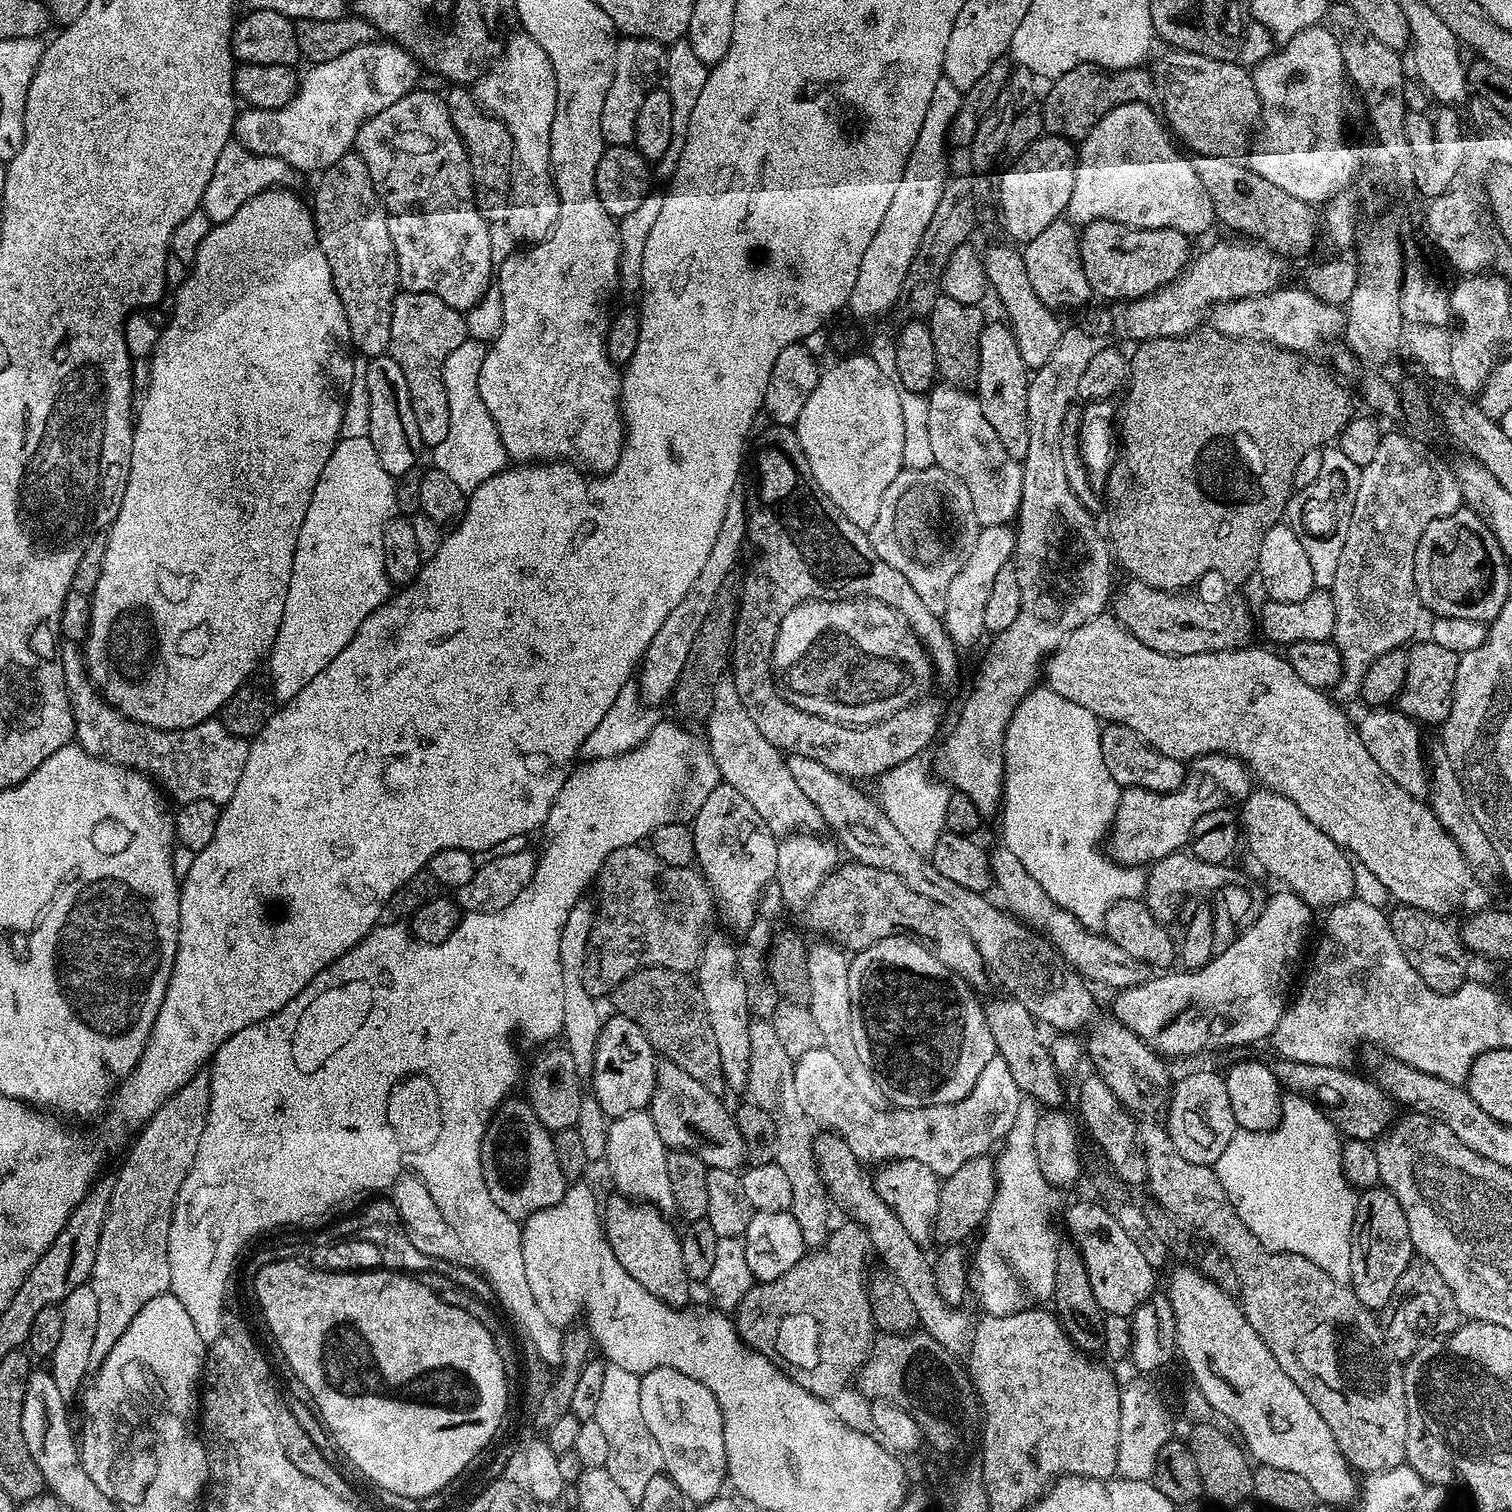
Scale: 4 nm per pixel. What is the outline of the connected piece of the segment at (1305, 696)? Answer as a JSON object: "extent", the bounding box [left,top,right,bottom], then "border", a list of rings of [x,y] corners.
{"extent":[1042,614,1489,918],"border":[[[1103,614],[1078,626],[1078,630],[1069,634],[1056,647],[1055,652],[1049,655],[1042,672],[1046,677],[1047,687],[1062,694],[1062,698],[1070,698],[1070,702],[1078,702],[1078,706],[1086,706],[1086,710],[1093,712],[1101,721],[1130,726],[1130,730],[1139,734],[1151,748],[1170,758],[1191,762],[1200,756],[1220,752],[1223,756],[1233,756],[1235,760],[1241,760],[1252,773],[1257,785],[1263,786],[1267,791],[1277,792],[1290,798],[1290,802],[1294,802],[1294,806],[1298,806],[1298,810],[1302,810],[1302,814],[1306,814],[1306,818],[1310,818],[1310,822],[1314,822],[1314,826],[1318,826],[1318,830],[1322,830],[1322,834],[1326,834],[1326,838],[1330,838],[1338,847],[1349,853],[1351,859],[1361,869],[1364,867],[1401,905],[1426,910],[1441,918],[1451,917],[1451,912],[1456,912],[1459,908],[1464,911],[1464,914],[1471,914],[1483,912],[1485,908],[1489,907],[1488,892],[1484,889],[1487,887],[1477,880],[1476,875],[1470,870],[1458,842],[1454,842],[1454,838],[1444,829],[1442,822],[1438,822],[1438,818],[1421,797],[1412,796],[1406,790],[1402,790],[1402,786],[1398,786],[1398,782],[1394,782],[1394,778],[1387,776],[1382,770],[1382,766],[1378,766],[1378,762],[1374,762],[1374,758],[1370,758],[1370,750],[1366,750],[1366,746],[1362,742],[1359,727],[1340,709],[1343,707],[1321,689],[1306,686],[1306,682],[1302,682],[1302,678],[1298,678],[1298,674],[1294,674],[1294,666],[1290,666],[1290,662],[1281,653],[1279,656],[1278,653],[1271,652],[1271,650],[1276,651],[1271,647],[1268,647],[1269,649],[1256,647],[1230,648],[1227,652],[1171,656],[1162,654],[1158,650],[1150,650],[1150,646],[1146,646],[1138,638],[1134,638],[1134,634],[1130,634],[1130,630],[1126,630],[1120,625],[1115,616]]]}

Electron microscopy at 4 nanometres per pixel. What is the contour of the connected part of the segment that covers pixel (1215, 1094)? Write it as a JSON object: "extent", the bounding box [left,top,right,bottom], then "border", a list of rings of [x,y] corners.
{"extent":[1166,1072,1236,1165],"border":[[[1192,1072],[1189,1076],[1184,1076],[1180,1081],[1175,1081],[1174,1087],[1170,1092],[1170,1099],[1166,1107],[1166,1127],[1168,1136],[1178,1146],[1178,1154],[1189,1162],[1198,1162],[1199,1164],[1215,1165],[1216,1159],[1230,1146],[1230,1138],[1236,1131],[1236,1119],[1234,1110],[1230,1110],[1230,1094],[1226,1094],[1223,1075],[1215,1076],[1212,1072]]]}

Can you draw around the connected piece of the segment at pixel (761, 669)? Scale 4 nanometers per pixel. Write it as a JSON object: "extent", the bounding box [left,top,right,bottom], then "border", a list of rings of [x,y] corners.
{"extent":[730,431,961,782],"border":[[[795,431],[785,432],[788,433],[784,436],[784,445],[772,444],[756,456],[756,500],[751,501],[748,511],[746,540],[749,545],[758,547],[761,556],[760,564],[756,564],[756,572],[752,572],[752,580],[748,580],[748,592],[744,592],[744,612],[741,613],[740,627],[737,629],[736,645],[730,653],[730,679],[738,690],[738,698],[742,698],[742,706],[746,706],[746,714],[750,714],[754,726],[758,726],[758,734],[762,734],[762,738],[780,749],[781,753],[814,758],[814,762],[822,762],[826,770],[834,770],[834,774],[853,782],[861,782],[867,776],[879,778],[894,766],[917,759],[921,755],[919,752],[924,752],[931,746],[932,739],[940,728],[939,702],[930,700],[931,698],[920,698],[897,713],[890,714],[885,720],[863,727],[849,726],[808,713],[785,698],[772,681],[772,651],[779,624],[790,610],[807,600],[877,600],[892,608],[908,624],[910,631],[925,648],[939,682],[941,680],[944,684],[952,684],[959,678],[961,653],[944,628],[943,619],[925,606],[922,598],[918,598],[915,593],[914,586],[906,582],[906,577],[898,574],[894,566],[878,558],[867,531],[850,522],[819,488],[818,482],[808,470],[807,460],[799,448]]]}

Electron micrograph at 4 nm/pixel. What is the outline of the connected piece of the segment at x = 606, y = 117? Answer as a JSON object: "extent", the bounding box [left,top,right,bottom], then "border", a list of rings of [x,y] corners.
{"extent":[602,36,665,145],"border":[[[629,36],[617,43],[614,82],[610,82],[610,90],[606,90],[606,102],[602,106],[602,138],[605,145],[633,143],[638,106],[642,106],[642,98],[657,87],[665,71],[665,55],[665,45],[645,36]]]}

